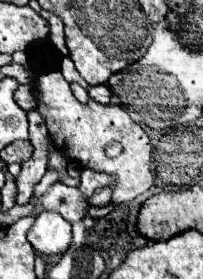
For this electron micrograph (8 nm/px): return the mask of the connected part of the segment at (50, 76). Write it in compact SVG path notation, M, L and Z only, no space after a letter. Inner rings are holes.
M60 71L44 73L36 79L38 89L38 111L42 113L50 139L54 141L56 149L62 151L72 163L78 167L90 167L96 171L116 173L118 183L112 191L112 201L116 203L130 203L138 195L146 193L154 185L154 171L152 171L152 143L144 129L130 119L130 115L116 105L98 105L90 99L88 105L82 105L70 91L70 83L62 77ZM118 141L124 145L122 155L108 159L104 149L108 143Z

